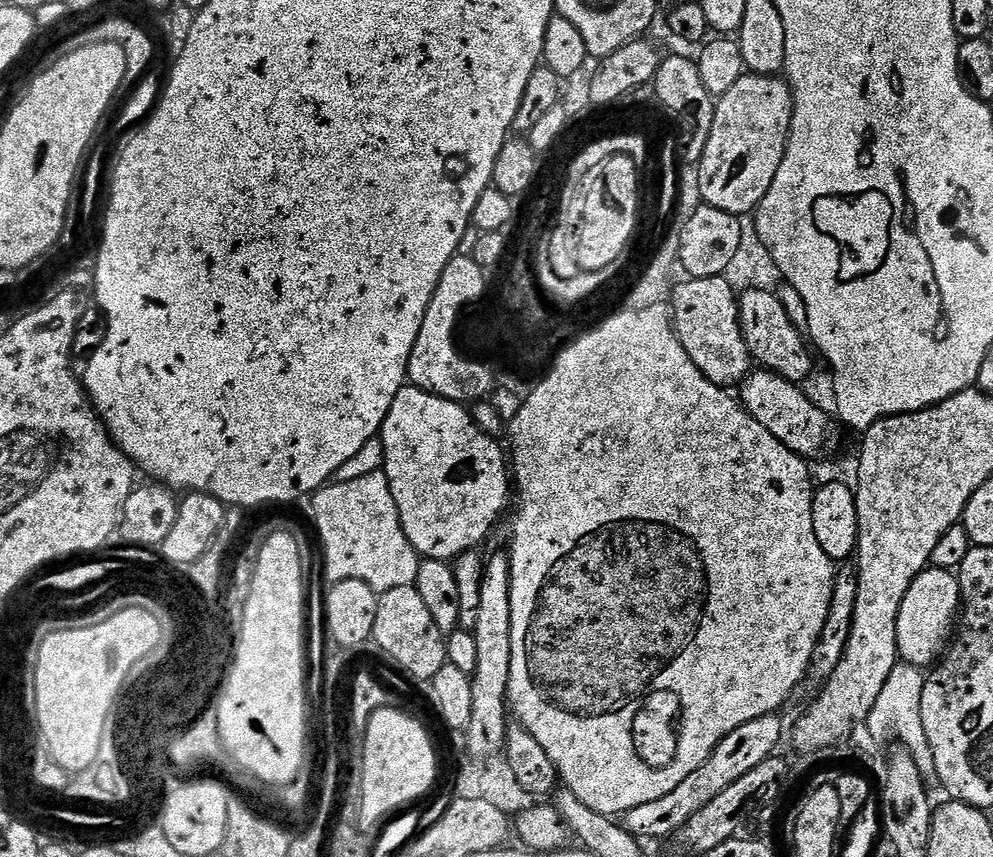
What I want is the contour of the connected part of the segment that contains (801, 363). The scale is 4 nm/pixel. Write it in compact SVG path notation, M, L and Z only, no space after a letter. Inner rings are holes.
M750 289L739 297L740 305L740 329L744 331L744 341L752 354L753 361L763 366L769 372L777 372L782 378L793 382L804 382L804 379L812 372L812 352L806 336L795 328L795 319L788 317L782 301L776 297L775 291Z

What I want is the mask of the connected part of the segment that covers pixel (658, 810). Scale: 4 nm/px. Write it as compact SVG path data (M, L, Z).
M775 711L770 714L755 716L754 722L746 722L743 726L738 726L738 730L728 730L726 738L714 746L710 758L694 770L694 774L689 774L679 786L674 786L670 794L658 798L655 802L646 802L646 806L634 806L634 810L623 813L622 823L625 830L637 838L649 836L652 840L660 840L663 836L675 837L680 829L687 826L690 818L702 810L712 799L718 798L726 786L731 786L733 782L738 782L742 774L750 774L754 766L766 762L777 751L780 739L785 739L784 720Z

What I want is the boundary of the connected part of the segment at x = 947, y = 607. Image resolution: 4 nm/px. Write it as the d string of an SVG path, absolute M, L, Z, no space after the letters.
M925 568L922 574L918 574L918 578L914 578L910 590L906 590L906 598L902 598L902 610L898 614L899 659L921 670L935 665L949 647L961 608L957 573L947 568Z

